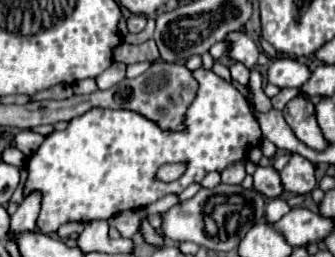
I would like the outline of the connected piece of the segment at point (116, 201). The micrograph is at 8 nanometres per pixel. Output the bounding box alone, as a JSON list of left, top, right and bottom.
[26,69,262,235]

